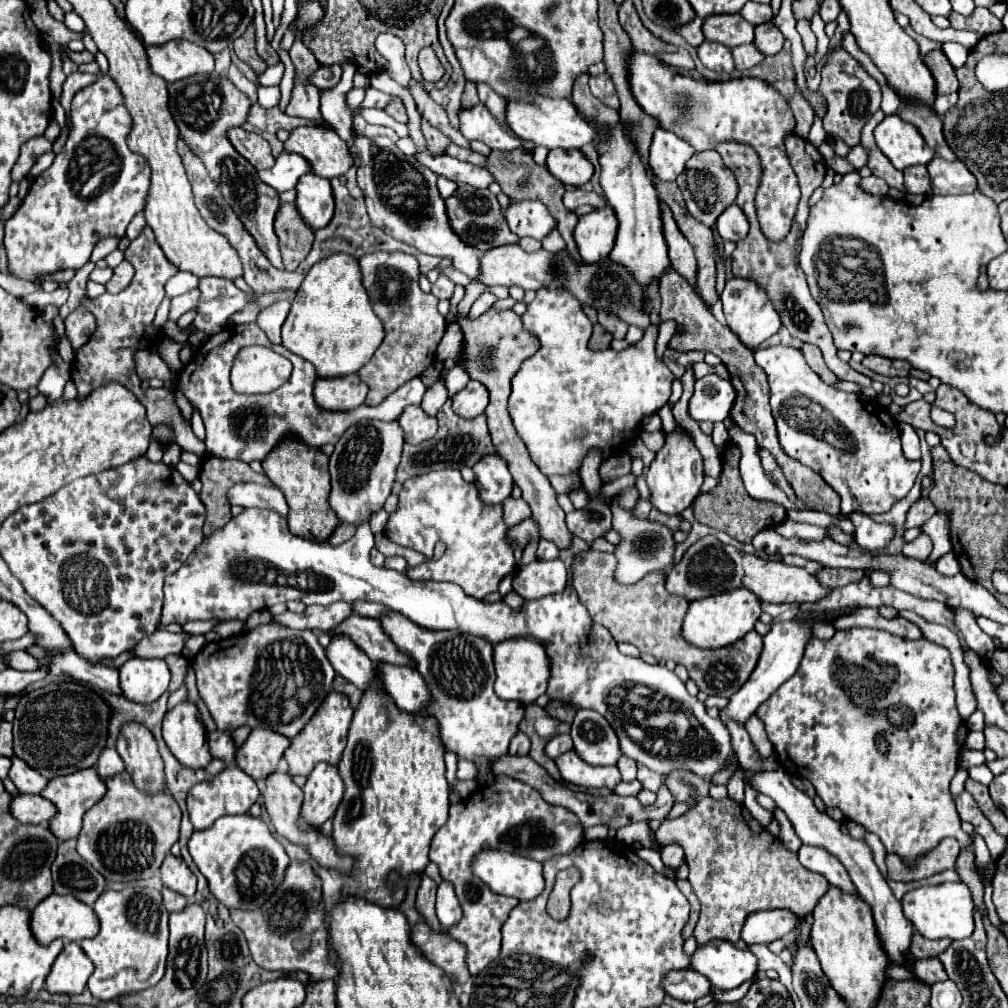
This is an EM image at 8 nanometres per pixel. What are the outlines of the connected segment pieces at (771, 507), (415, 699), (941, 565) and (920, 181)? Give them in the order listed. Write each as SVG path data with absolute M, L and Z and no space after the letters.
M728 443L722 455L722 475L720 475L720 483L708 491L708 493L700 493L694 501L694 517L698 523L710 525L714 529L726 531L730 537L738 539L740 543L750 543L752 537L766 529L766 527L774 527L778 523L782 523L786 519L786 509L772 501L758 501L752 499L742 481L740 481L740 473L738 473L738 461L740 461L740 451L736 445Z
M380 663L380 671L386 691L392 695L400 709L414 713L434 701L430 697L430 691L426 689L426 683L422 681L422 675L416 669Z
M944 555L938 561L938 571L944 573L944 575L956 575L960 571L960 565L958 565L958 561L956 561L954 555Z
M912 165L904 171L904 187L908 193L920 193L924 197L932 195L930 177L924 165Z

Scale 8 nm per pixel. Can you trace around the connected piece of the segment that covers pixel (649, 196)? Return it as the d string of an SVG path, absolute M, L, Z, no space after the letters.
M618 123L612 131L612 137L604 141L604 145L596 145L600 153L600 185L604 189L604 197L608 205L614 209L618 217L618 235L616 245L610 251L610 259L616 263L622 263L634 277L648 287L648 283L654 277L660 277L662 271L670 265L668 259L668 247L662 235L662 221L660 221L660 205L658 205L658 193L654 183L646 175L646 167L638 159L638 153L634 151L634 145L630 145L630 139L626 137L622 123Z

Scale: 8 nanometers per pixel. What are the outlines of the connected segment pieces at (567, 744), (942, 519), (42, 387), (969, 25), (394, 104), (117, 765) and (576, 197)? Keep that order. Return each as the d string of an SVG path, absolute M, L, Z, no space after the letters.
M556 735L554 739L548 741L544 753L546 753L550 759L556 759L556 757L560 757L562 753L566 753L566 751L570 751L570 749L572 749L572 739L570 739L570 735Z
M936 513L934 517L930 517L930 519L922 525L922 531L926 531L926 535L930 535L930 539L932 539L933 542L932 553L930 553L930 557L928 557L924 563L930 565L930 567L936 567L936 561L952 550L946 515Z
M60 355L54 357L54 361L58 361L58 365L50 365L50 369L46 369L46 373L42 375L42 381L38 383L38 391L42 391L48 401L56 401L62 397L62 389L70 379L72 369Z
M976 7L976 11L970 15L970 17L964 17L964 15L958 15L958 13L952 13L950 15L950 23L954 29L966 29L966 31L976 31L980 35L990 35L990 33L998 33L1004 29L1002 21L992 15L986 7Z
M392 97L384 111L386 111L390 117L394 117L396 121L400 121L400 123L406 123L406 121L408 121L406 111L404 111L404 103L402 103L402 99L400 99L400 97Z
M106 747L102 753L100 753L100 759L96 763L96 769L98 773L106 779L106 777L112 777L116 773L122 773L124 771L124 765L122 765L122 759L118 755L116 749L110 749Z
M574 189L574 191L570 191L570 193L564 193L564 205L566 205L566 209L574 211L574 209L580 207L580 205L604 207L606 201L604 201L604 197L600 197L600 195L596 195L596 193L586 193L586 191L582 191L582 189Z

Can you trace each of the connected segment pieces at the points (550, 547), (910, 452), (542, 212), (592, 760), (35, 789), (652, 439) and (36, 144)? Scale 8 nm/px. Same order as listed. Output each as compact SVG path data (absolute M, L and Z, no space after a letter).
M542 539L538 547L538 559L552 559L552 557L558 557L558 547L554 545L554 541Z
M900 423L900 437L902 437L902 451L908 459L920 459L920 445L918 445L918 435L912 425Z
M514 201L506 207L504 217L508 227L518 237L534 237L538 241L542 241L546 233L550 233L556 225L554 217L540 201Z
M592 709L576 713L572 723L574 751L590 765L616 765L622 751L610 723Z
M12 757L10 779L20 793L40 793L48 785L48 779L44 779L38 771L34 771L30 765L26 765L26 761L18 757Z
M654 431L654 433L642 433L640 439L644 441L644 445L650 449L650 451L658 451L662 445L664 445L664 435L662 431Z
M34 137L30 141L26 141L22 147L20 147L20 157L12 169L12 181L20 183L32 169L32 165L36 163L36 159L44 153L52 151L52 143L46 139L46 137Z

